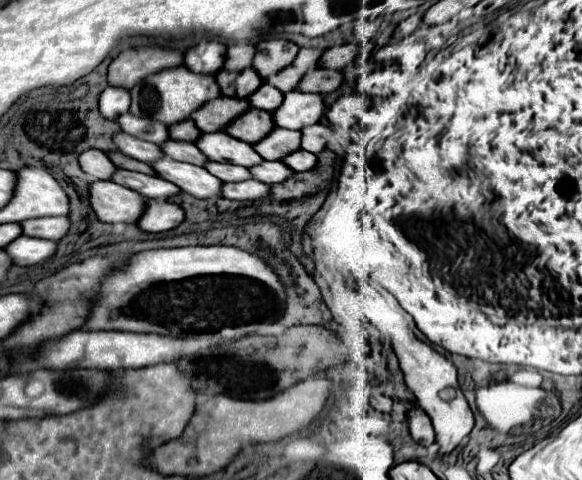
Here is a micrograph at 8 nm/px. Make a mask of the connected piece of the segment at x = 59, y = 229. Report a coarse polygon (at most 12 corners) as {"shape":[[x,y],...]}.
{"shape":[[69,217],[29,219],[21,223],[23,235],[61,241]]}

